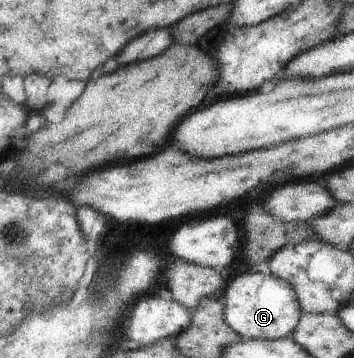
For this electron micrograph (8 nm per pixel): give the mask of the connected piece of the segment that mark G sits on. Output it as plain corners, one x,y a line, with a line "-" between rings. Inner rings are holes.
270,272
242,273
227,282
220,299
223,301
223,318
240,337
252,339
280,339
291,336
299,322
298,298
289,282

